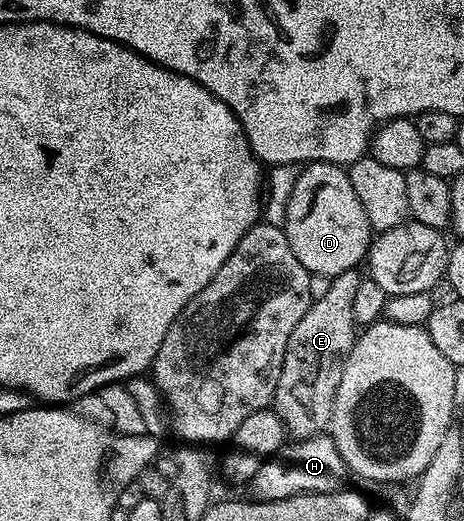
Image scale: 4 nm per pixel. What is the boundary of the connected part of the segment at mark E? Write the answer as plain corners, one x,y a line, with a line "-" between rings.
355,270
332,276
326,295
312,299
309,310
305,310
305,318
301,318
301,322
297,322
297,326
293,329
293,334
289,334
289,342
281,366
281,378
277,382
275,391
273,410
281,418
281,422
287,425
288,433
295,440
318,436
330,429
333,402
337,398
337,386
341,386
341,370
345,370
349,350
355,344
357,335
357,325
353,318
353,297
360,279
360,273

